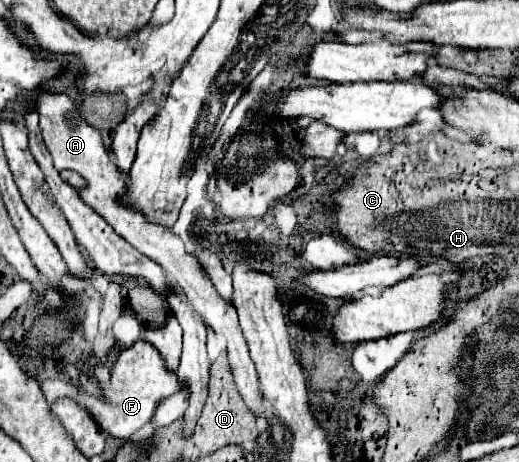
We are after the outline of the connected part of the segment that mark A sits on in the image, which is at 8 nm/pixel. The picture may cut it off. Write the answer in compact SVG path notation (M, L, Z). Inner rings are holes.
M40 93L38 95L38 113L40 113L40 129L42 129L42 137L44 143L50 151L50 155L54 157L54 165L58 171L62 169L70 169L76 171L84 177L86 185L84 189L80 189L80 197L86 205L90 205L120 237L124 237L132 247L136 247L140 253L144 253L146 257L154 259L162 269L164 275L168 275L168 281L174 285L178 285L184 293L184 299L202 315L202 319L220 335L226 337L228 343L228 359L230 359L230 367L234 373L234 381L236 387L242 395L242 399L246 401L246 405L256 411L260 417L266 417L270 421L270 429L272 429L272 441L276 445L282 445L284 441L284 427L280 423L280 419L276 419L272 413L264 413L262 411L262 393L260 393L260 385L258 385L258 375L256 369L252 365L250 353L248 353L248 345L244 341L242 329L238 325L238 315L236 309L230 301L224 301L218 293L216 287L212 285L212 281L208 281L208 275L200 269L200 261L196 261L196 257L192 257L192 253L186 251L184 243L170 231L164 229L162 225L152 225L150 221L144 221L144 217L140 213L134 213L122 199L126 197L126 189L128 189L128 181L122 173L116 171L116 165L110 161L102 137L100 133L90 127L78 113L76 105L72 99L68 99L66 95L50 95L50 93ZM66 115L72 115L76 119L76 125L68 125L66 123Z

